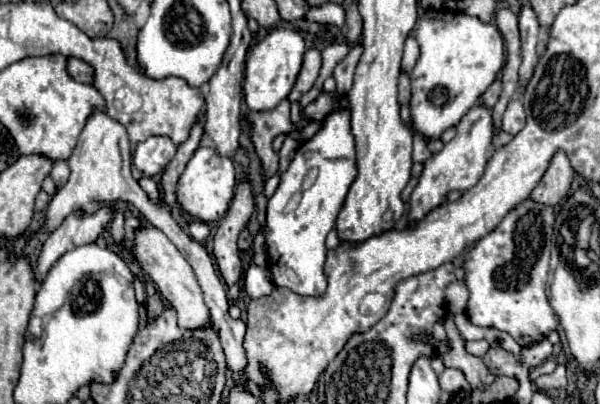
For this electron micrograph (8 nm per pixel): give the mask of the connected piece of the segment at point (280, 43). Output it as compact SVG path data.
M272 27L266 37L262 37L258 43L250 47L248 59L246 59L244 101L252 111L274 109L282 99L288 97L300 73L304 51L306 51L306 45L300 31L284 29L284 27Z

